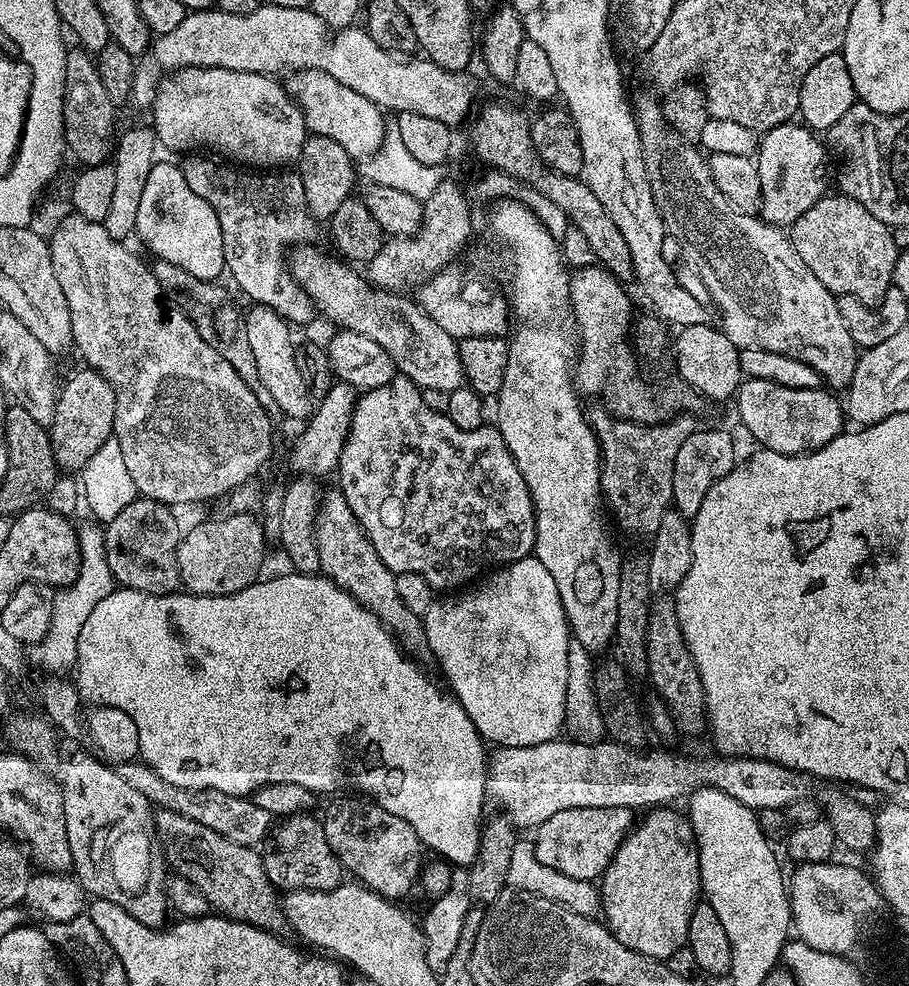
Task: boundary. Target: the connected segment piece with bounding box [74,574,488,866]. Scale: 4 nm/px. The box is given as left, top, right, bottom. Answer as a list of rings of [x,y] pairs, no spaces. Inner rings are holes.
[[[323,574],[291,575],[292,576],[276,576],[273,580],[261,579],[259,582],[250,585],[249,588],[244,588],[241,592],[235,592],[229,596],[193,596],[191,594],[155,596],[154,594],[146,594],[145,592],[139,592],[138,590],[117,587],[109,596],[102,598],[102,602],[98,602],[98,606],[94,606],[94,610],[90,610],[90,618],[86,618],[86,622],[78,634],[78,650],[76,651],[76,662],[74,665],[74,673],[76,672],[76,676],[74,675],[74,683],[80,692],[81,700],[92,706],[117,708],[126,714],[130,714],[134,726],[138,726],[140,756],[144,763],[149,764],[159,776],[166,778],[166,782],[174,782],[174,786],[182,786],[183,788],[194,790],[195,792],[209,788],[210,790],[222,790],[222,794],[234,794],[235,796],[247,797],[251,797],[252,793],[258,791],[262,786],[266,786],[267,784],[278,784],[280,782],[294,782],[294,786],[306,786],[313,794],[321,794],[320,792],[344,794],[349,790],[355,790],[357,793],[371,798],[378,806],[382,806],[382,810],[390,810],[390,814],[394,814],[394,818],[402,818],[402,822],[409,824],[414,830],[414,834],[418,834],[421,845],[423,845],[427,851],[429,848],[430,851],[437,852],[437,854],[440,855],[437,857],[439,857],[441,861],[447,862],[453,866],[467,866],[472,864],[474,858],[478,854],[478,842],[480,841],[480,829],[482,827],[480,815],[484,812],[484,804],[486,805],[486,778],[488,777],[488,756],[486,755],[486,751],[484,752],[486,744],[482,739],[480,732],[474,726],[474,722],[470,722],[466,710],[462,710],[462,706],[456,701],[455,696],[449,694],[443,687],[440,689],[439,686],[420,669],[423,667],[421,667],[415,659],[409,658],[406,655],[404,649],[397,644],[396,637],[385,628],[384,623],[382,623],[371,610],[364,608],[353,598],[353,596],[348,592],[344,592],[336,583],[329,580],[328,577]]]

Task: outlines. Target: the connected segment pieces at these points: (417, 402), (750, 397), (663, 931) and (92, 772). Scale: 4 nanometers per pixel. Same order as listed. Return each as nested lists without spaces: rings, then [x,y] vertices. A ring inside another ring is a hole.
[[[396,375],[392,378],[392,380],[385,384],[382,387],[376,387],[367,389],[356,401],[355,410],[352,411],[352,425],[350,426],[350,430],[348,431],[348,437],[346,438],[346,442],[344,443],[344,449],[342,450],[342,454],[340,455],[340,467],[338,469],[338,477],[340,476],[340,484],[338,484],[338,491],[344,495],[346,498],[346,502],[350,506],[350,510],[354,514],[354,518],[358,518],[358,522],[362,526],[362,530],[368,533],[368,540],[374,546],[374,550],[378,554],[378,558],[382,558],[382,562],[386,567],[389,568],[392,572],[397,574],[401,572],[413,572],[414,574],[422,574],[422,578],[426,578],[426,582],[430,582],[430,586],[433,590],[440,590],[440,588],[448,588],[444,590],[452,590],[455,584],[464,584],[467,585],[469,581],[468,579],[471,576],[479,577],[481,573],[480,571],[483,568],[488,568],[487,570],[495,569],[497,566],[503,566],[506,564],[512,564],[515,560],[521,560],[522,558],[526,558],[527,556],[533,555],[534,549],[536,547],[536,505],[532,503],[532,495],[530,494],[530,490],[526,486],[526,482],[522,478],[522,474],[518,470],[518,462],[514,462],[514,458],[510,454],[510,450],[506,446],[506,442],[502,438],[502,434],[500,433],[500,429],[495,426],[485,426],[479,428],[478,430],[470,430],[467,432],[466,430],[458,430],[458,426],[454,425],[454,422],[451,422],[450,418],[443,412],[435,412],[435,410],[428,406],[427,402],[424,400],[423,391],[417,387],[415,383],[407,376]]]
[[[762,378],[745,379],[734,395],[736,412],[744,428],[757,440],[760,448],[769,448],[778,454],[801,456],[803,452],[817,452],[846,428],[846,412],[823,387],[794,390],[778,386]]]
[[[657,806],[647,813],[648,816],[624,837],[624,843],[614,854],[614,858],[610,862],[610,866],[605,870],[603,876],[599,877],[598,887],[600,889],[600,906],[602,909],[602,920],[609,932],[614,938],[618,938],[618,942],[622,942],[622,946],[626,946],[630,950],[634,950],[643,956],[650,958],[658,958],[659,960],[667,960],[670,954],[674,954],[674,950],[685,947],[688,942],[688,931],[690,930],[690,914],[694,914],[697,904],[702,900],[702,889],[700,887],[700,859],[698,858],[698,846],[694,838],[694,830],[692,823],[688,820],[687,815],[683,811],[675,812],[677,809],[672,806]]]
[[[79,751],[69,758],[64,777],[58,780],[72,855],[71,871],[89,897],[114,902],[138,922],[159,928],[170,916],[170,869],[156,839],[153,805],[132,789],[122,774],[91,752]]]

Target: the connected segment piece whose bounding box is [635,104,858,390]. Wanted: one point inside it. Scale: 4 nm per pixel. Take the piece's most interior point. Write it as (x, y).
(767, 298)

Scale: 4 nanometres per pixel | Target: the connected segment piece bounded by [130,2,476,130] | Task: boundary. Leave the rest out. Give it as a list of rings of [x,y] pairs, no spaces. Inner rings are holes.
[[[264,2],[254,10],[254,14],[226,14],[215,7],[192,10],[185,14],[176,29],[170,30],[170,34],[156,36],[151,41],[150,51],[144,59],[139,61],[134,74],[134,86],[130,97],[131,107],[144,108],[144,110],[151,109],[152,103],[155,102],[162,77],[165,74],[179,72],[181,68],[221,68],[265,74],[322,70],[330,74],[330,78],[338,78],[342,86],[350,86],[350,90],[358,90],[362,98],[370,98],[370,102],[374,102],[382,110],[387,110],[389,113],[392,111],[392,114],[402,112],[422,114],[425,118],[434,118],[453,130],[459,129],[458,126],[464,119],[465,121],[469,119],[473,111],[472,103],[476,100],[476,84],[468,77],[467,71],[447,72],[430,59],[412,60],[416,58],[382,50],[382,46],[378,46],[378,42],[374,42],[374,38],[370,38],[368,31],[360,26],[333,30],[326,22],[322,22],[322,18],[318,18],[318,14],[312,12],[311,7],[291,8]]]

